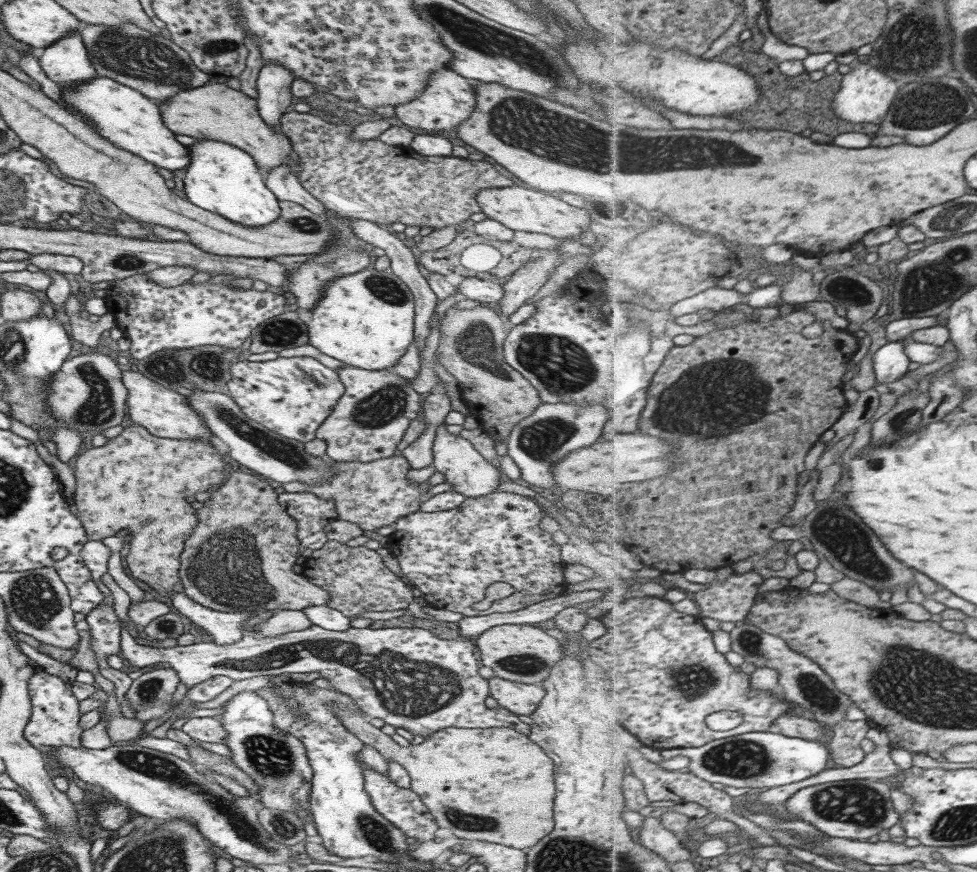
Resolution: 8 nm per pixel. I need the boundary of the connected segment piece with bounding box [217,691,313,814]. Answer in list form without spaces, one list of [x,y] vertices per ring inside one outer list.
[[[241,691],[222,704],[223,712],[218,716],[224,730],[224,741],[229,748],[230,761],[256,784],[260,804],[280,812],[298,814],[299,806],[308,810],[310,767],[305,747],[292,734],[273,727],[273,714],[264,698],[257,693]]]

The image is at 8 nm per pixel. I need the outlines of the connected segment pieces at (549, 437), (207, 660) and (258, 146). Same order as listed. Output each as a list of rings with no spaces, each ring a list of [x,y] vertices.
[[[541,403],[528,417],[514,424],[505,442],[507,456],[521,472],[519,481],[541,487],[548,496],[547,489],[556,486],[550,468],[572,450],[593,444],[601,436],[607,417],[606,404]]]
[[[120,622],[119,648],[123,659],[131,666],[139,668],[157,662],[170,664],[171,673],[179,678],[187,689],[202,680],[214,676],[226,676],[231,680],[245,680],[253,676],[274,675],[291,672],[316,672],[328,680],[337,691],[349,696],[366,717],[378,718],[386,725],[404,728],[413,736],[415,734],[428,737],[432,732],[444,728],[491,728],[507,727],[525,736],[529,726],[517,719],[511,712],[497,707],[489,710],[483,700],[488,695],[488,680],[479,677],[477,669],[480,664],[473,658],[476,647],[470,640],[439,639],[428,630],[417,627],[391,627],[371,629],[349,627],[341,632],[325,630],[319,626],[309,626],[305,630],[286,632],[274,638],[250,637],[249,634],[234,644],[216,646],[213,642],[196,641],[189,646],[173,646],[173,648],[152,648],[139,646],[129,634],[127,623]]]
[[[210,81],[194,89],[181,90],[179,94],[158,103],[161,112],[161,123],[173,134],[185,135],[198,141],[217,140],[231,144],[245,151],[255,166],[266,175],[275,166],[289,166],[291,174],[297,174],[297,155],[291,149],[289,139],[280,129],[267,127],[255,108],[255,99],[248,98],[241,91],[231,89],[223,81]]]

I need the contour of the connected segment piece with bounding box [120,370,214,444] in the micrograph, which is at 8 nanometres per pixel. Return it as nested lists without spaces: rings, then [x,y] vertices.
[[[135,370],[120,371],[120,373],[121,383],[126,390],[127,416],[135,425],[142,426],[147,432],[159,438],[197,439],[214,444],[211,442],[212,434],[202,423],[200,416],[188,406],[186,396],[175,393],[165,384],[159,385],[147,380],[145,376],[141,376],[141,373]]]

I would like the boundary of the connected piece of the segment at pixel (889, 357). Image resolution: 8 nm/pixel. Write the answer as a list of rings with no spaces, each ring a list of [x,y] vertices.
[[[890,342],[873,353],[874,371],[878,384],[891,384],[909,373],[911,359],[905,352],[907,343]]]

